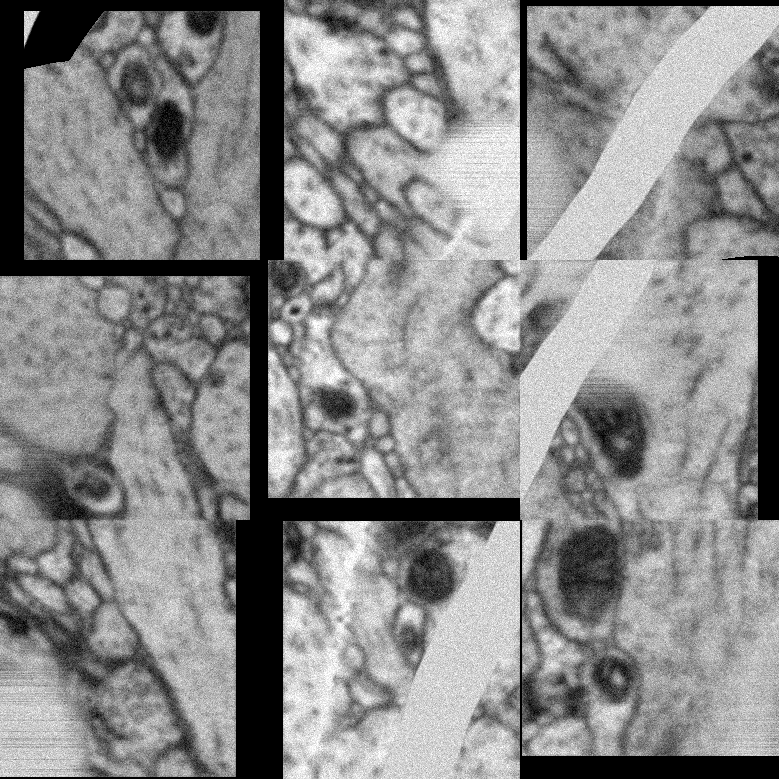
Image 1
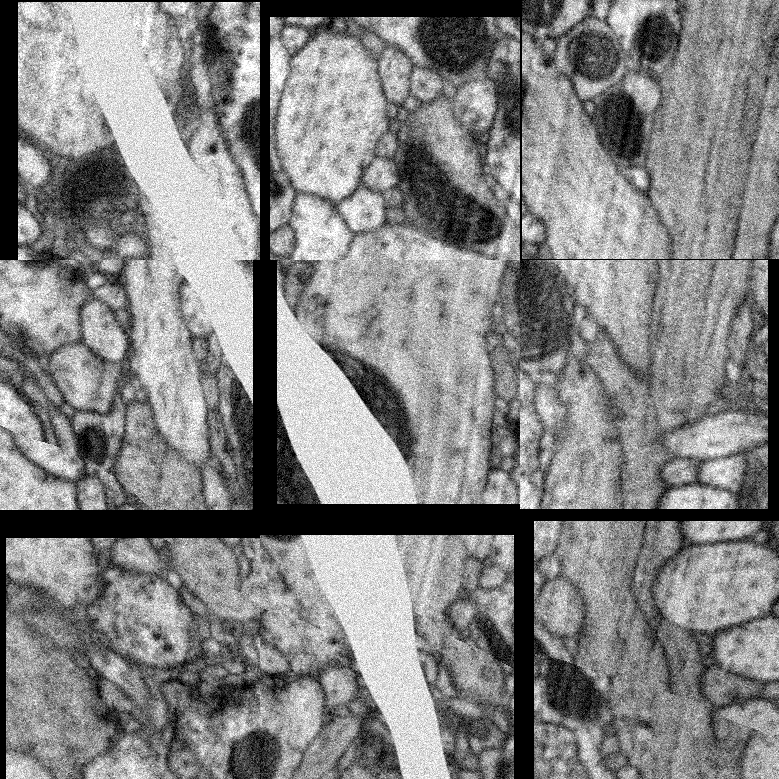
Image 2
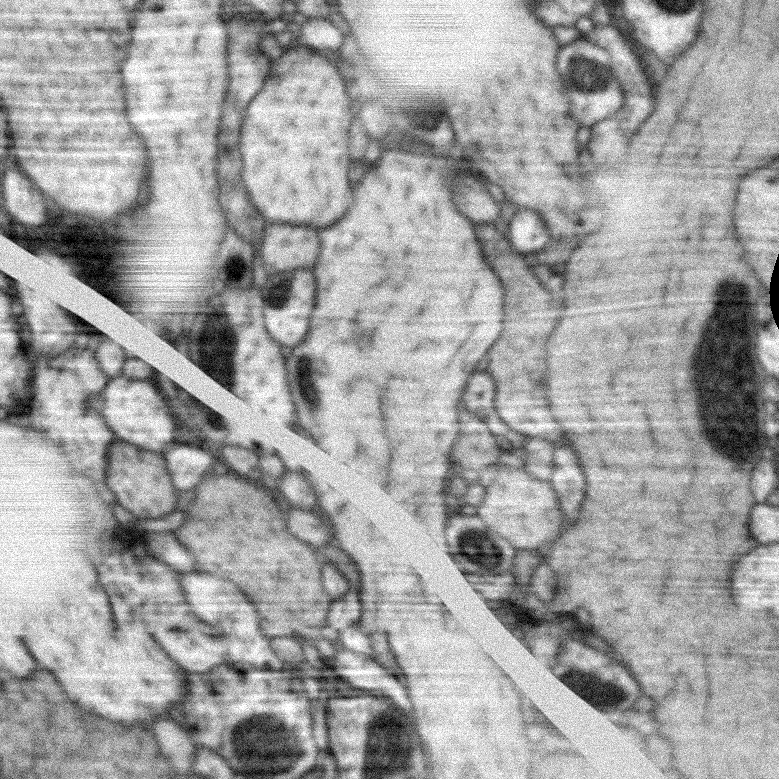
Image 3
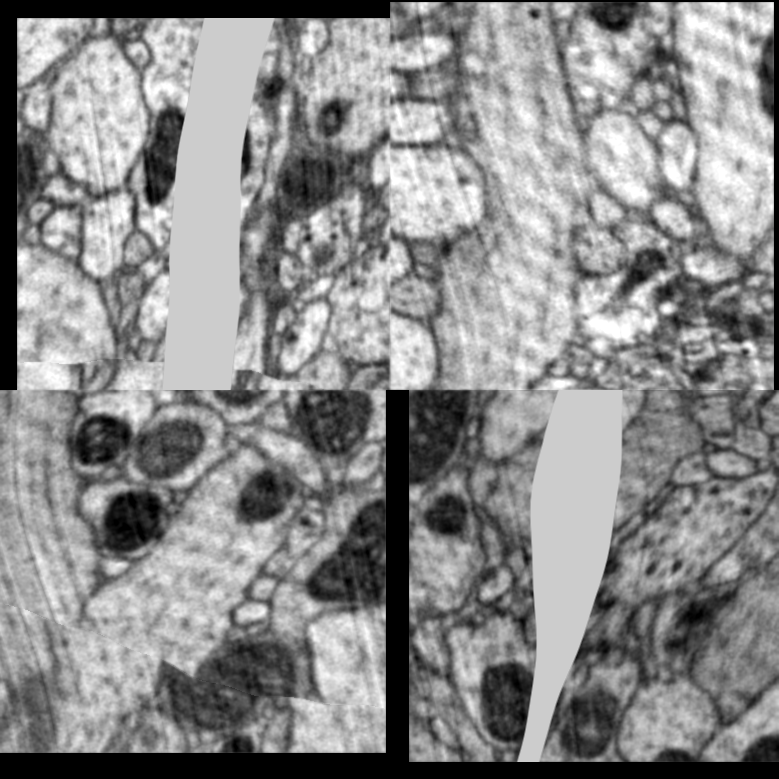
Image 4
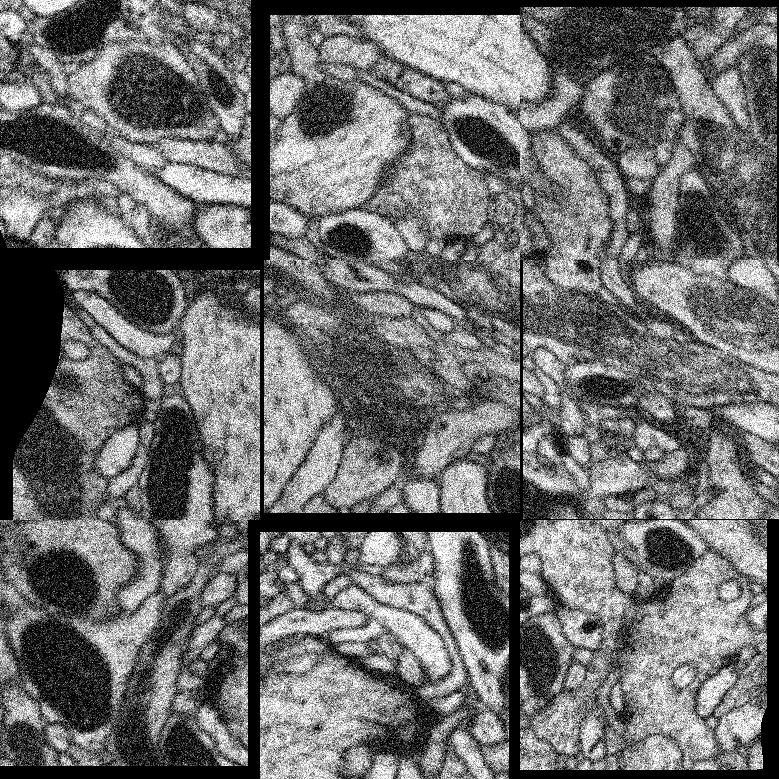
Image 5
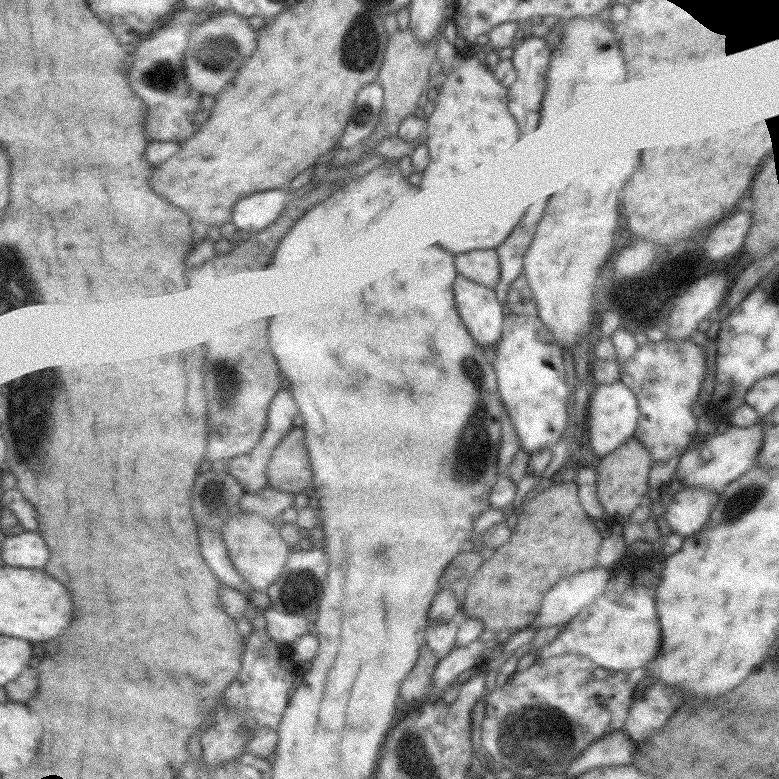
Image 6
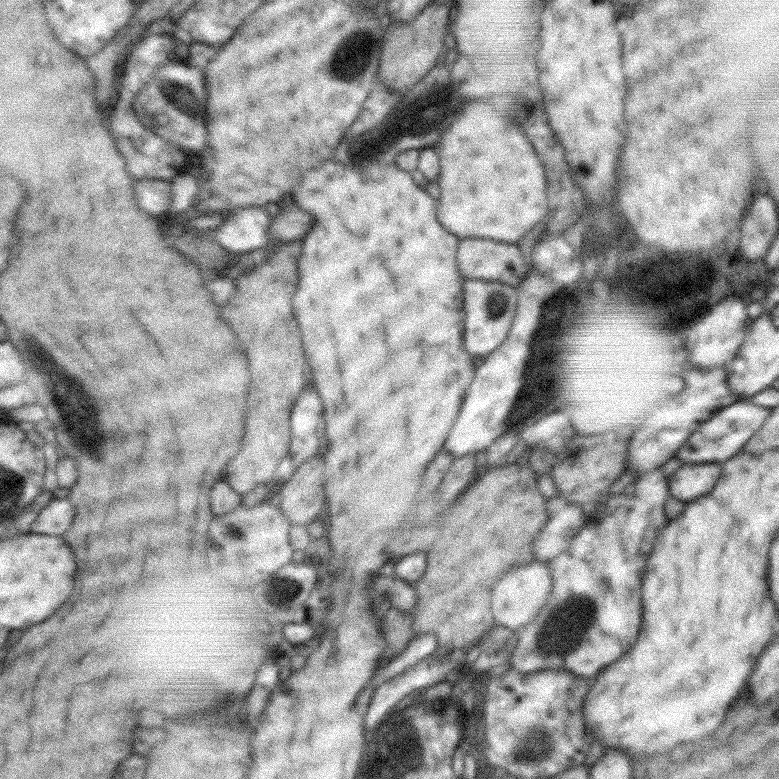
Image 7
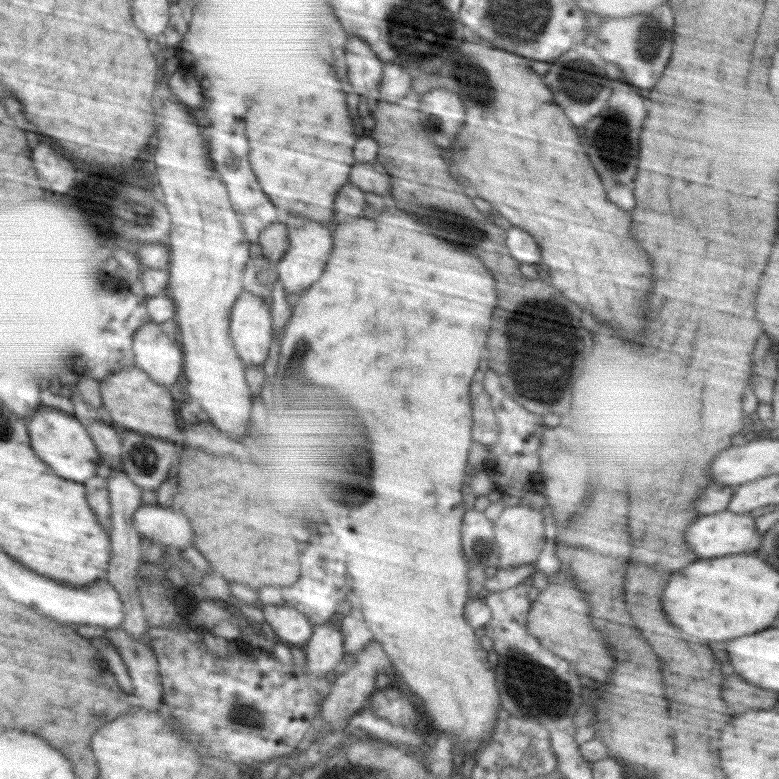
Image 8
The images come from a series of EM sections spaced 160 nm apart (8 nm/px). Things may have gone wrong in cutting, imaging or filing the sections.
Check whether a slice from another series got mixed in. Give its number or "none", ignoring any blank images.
5

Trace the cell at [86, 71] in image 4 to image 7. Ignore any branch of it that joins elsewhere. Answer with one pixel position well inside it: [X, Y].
[489, 183]

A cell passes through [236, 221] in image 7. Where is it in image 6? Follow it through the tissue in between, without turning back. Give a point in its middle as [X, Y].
[257, 211]

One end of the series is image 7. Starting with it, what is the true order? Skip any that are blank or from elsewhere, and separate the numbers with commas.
7, 3, 6, 1, 8, 2, 4

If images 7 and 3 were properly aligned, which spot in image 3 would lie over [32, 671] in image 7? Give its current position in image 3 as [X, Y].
[769, 659]

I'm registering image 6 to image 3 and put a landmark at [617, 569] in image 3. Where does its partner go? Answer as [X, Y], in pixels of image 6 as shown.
[169, 599]

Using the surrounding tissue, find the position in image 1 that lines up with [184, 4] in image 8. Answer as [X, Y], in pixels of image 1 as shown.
[145, 297]

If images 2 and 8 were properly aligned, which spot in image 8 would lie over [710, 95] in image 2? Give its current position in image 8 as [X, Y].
[703, 116]

